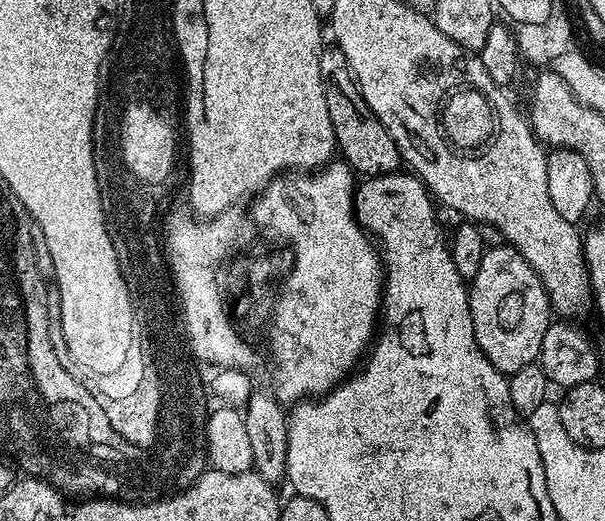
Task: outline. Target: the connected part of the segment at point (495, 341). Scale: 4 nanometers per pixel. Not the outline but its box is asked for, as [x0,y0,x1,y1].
[468,243,551,375]

